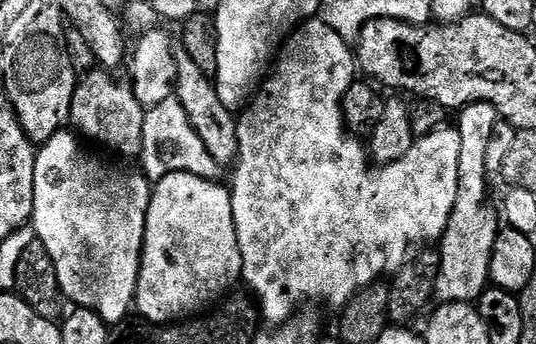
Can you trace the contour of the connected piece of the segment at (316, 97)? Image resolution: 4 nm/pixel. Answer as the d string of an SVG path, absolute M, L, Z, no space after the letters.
M309 20L296 27L288 35L278 54L278 61L271 67L270 73L264 79L259 90L256 91L251 102L239 115L236 127L238 128L238 152L234 169L231 171L232 207L234 208L234 228L238 232L238 248L242 252L242 282L253 290L255 301L265 323L275 328L283 326L301 309L303 302L325 302L328 306L342 308L352 297L365 290L367 286L375 286L381 281L383 274L395 275L409 261L415 248L425 244L439 243L443 238L450 216L454 212L454 204L458 196L458 160L462 156L462 140L459 129L441 128L425 138L416 138L410 152L402 156L402 160L381 165L376 170L370 167L370 154L365 143L355 134L349 134L344 125L342 100L352 82L357 81L358 67L354 57L353 47L349 39L338 36L338 32L327 21Z

